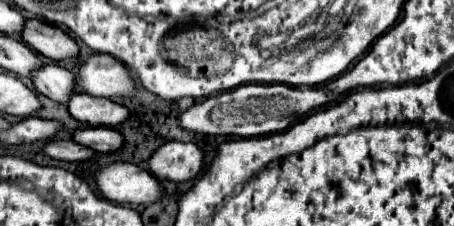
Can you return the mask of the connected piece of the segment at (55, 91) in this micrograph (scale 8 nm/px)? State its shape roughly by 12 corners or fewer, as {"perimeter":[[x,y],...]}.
{"perimeter":[[42,64],[30,80],[38,94],[66,104],[76,76]]}

